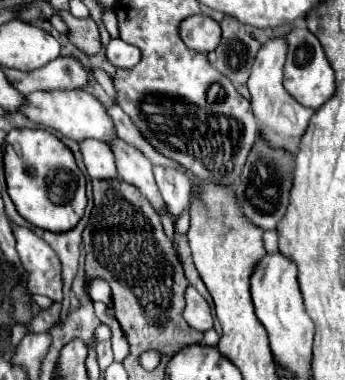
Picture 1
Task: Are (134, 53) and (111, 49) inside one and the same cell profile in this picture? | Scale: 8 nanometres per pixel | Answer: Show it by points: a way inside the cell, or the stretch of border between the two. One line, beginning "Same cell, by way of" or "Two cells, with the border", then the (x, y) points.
Same cell, by way of (131, 49)

